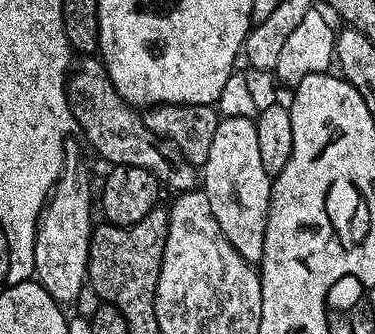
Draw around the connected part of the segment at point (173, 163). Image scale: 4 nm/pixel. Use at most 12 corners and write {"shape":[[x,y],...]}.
{"shape":[[85,55],[66,82],[76,128],[110,166],[143,167],[174,194],[198,166],[152,133]]}

